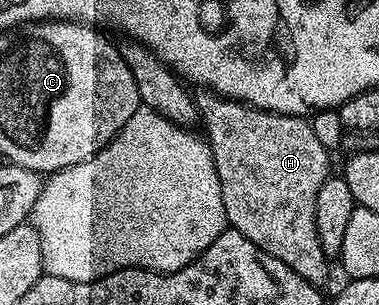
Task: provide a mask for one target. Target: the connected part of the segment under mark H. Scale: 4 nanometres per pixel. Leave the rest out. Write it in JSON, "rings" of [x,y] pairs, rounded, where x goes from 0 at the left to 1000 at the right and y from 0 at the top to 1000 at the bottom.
{"rings":[[[541,292],[522,295],[515,321],[578,567],[596,734],[641,764],[694,830],[747,856],[823,941],[855,944],[873,849],[842,803],[831,659],[852,593],[873,574],[871,485],[831,449],[823,400],[792,377],[728,377]]]}

